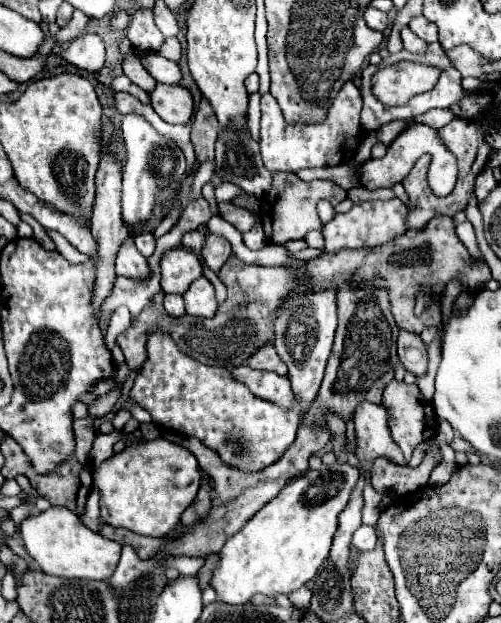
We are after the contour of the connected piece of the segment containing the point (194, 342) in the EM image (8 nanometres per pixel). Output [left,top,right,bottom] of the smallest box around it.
[116,256,296,370]

